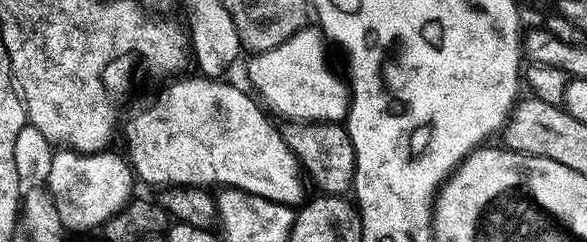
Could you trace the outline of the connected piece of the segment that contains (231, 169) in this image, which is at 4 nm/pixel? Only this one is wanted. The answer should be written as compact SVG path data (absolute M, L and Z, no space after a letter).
M194 75L188 81L179 81L183 79L175 79L170 82L171 85L144 113L139 113L127 125L127 153L129 164L133 170L134 176L139 177L147 185L159 185L158 187L166 187L168 185L181 186L202 186L202 187L226 187L228 189L243 189L246 193L252 193L258 197L264 197L270 201L276 201L282 205L290 205L299 207L304 204L303 197L303 181L305 185L305 174L299 164L299 160L293 155L291 148L285 143L280 126L274 125L270 121L272 118L265 112L264 106L250 92L242 93L235 85L226 85L226 80L212 79L202 75Z

